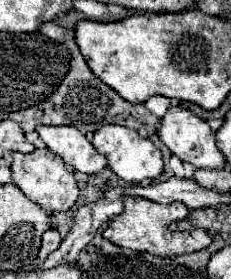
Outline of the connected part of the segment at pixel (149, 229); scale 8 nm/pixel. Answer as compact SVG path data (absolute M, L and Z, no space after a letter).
M125 197L123 199L123 213L109 221L107 229L103 231L103 237L119 247L127 247L133 251L149 251L149 253L155 253L161 257L183 255L183 253L193 253L193 251L205 249L211 243L211 237L203 229L177 231L177 233L167 231L169 223L187 217L187 213L189 213L189 209L185 205L179 205L179 203L161 205L155 201L147 201L143 197Z

